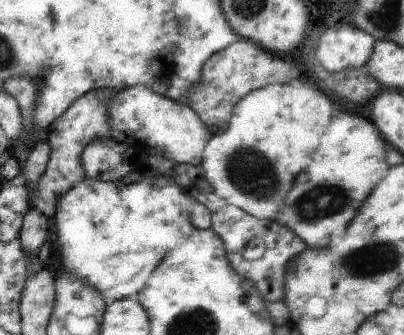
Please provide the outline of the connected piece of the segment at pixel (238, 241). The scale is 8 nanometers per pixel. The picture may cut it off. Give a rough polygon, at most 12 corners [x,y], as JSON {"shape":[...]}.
{"shape":[[200,165],[170,177],[211,212],[231,267],[266,302],[284,300],[287,265],[308,247],[278,221],[228,204]]}

